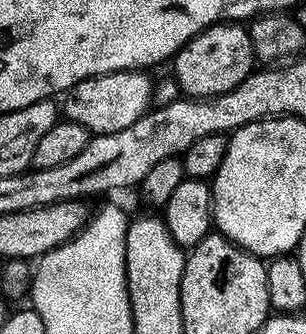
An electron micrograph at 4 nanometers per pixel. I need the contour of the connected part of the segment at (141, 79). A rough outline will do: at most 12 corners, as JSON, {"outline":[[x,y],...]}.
{"outline":[[145,71],[88,77],[64,120],[93,135],[131,127],[154,104]]}

